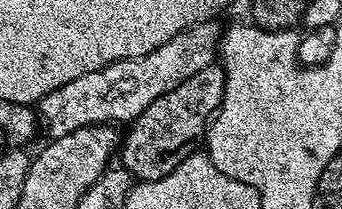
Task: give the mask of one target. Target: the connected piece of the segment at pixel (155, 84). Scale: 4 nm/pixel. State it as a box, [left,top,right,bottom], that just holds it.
[37,19,221,137]

